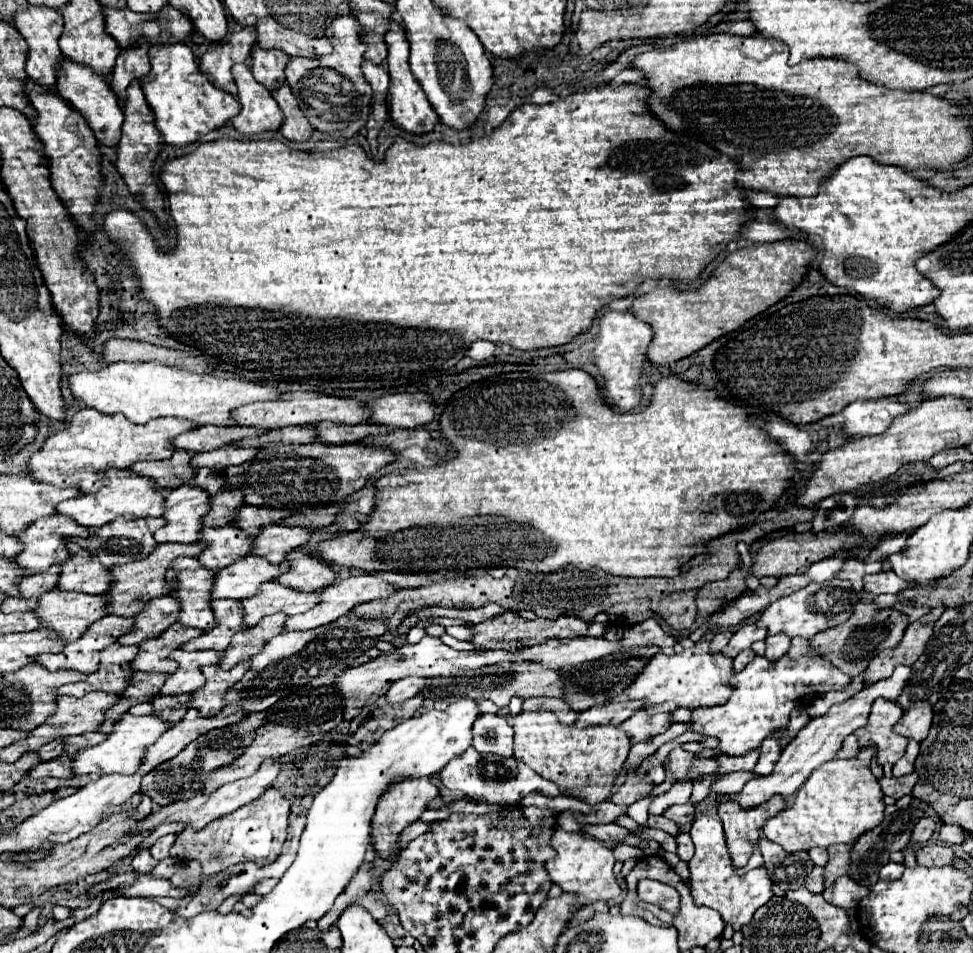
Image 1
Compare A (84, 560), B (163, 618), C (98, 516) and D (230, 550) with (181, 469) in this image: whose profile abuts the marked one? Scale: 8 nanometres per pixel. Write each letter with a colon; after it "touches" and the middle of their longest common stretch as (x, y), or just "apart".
A: apart
B: apart
C: touches (146, 477)
D: apart

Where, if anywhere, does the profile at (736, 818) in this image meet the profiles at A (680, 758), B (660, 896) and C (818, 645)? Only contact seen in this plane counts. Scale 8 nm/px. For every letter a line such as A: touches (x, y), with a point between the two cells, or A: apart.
A: apart
B: apart
C: apart

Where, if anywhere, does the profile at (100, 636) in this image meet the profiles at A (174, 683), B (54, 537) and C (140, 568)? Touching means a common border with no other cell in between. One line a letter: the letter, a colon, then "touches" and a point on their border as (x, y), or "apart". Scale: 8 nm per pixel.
A: apart
B: apart
C: touches (121, 615)

